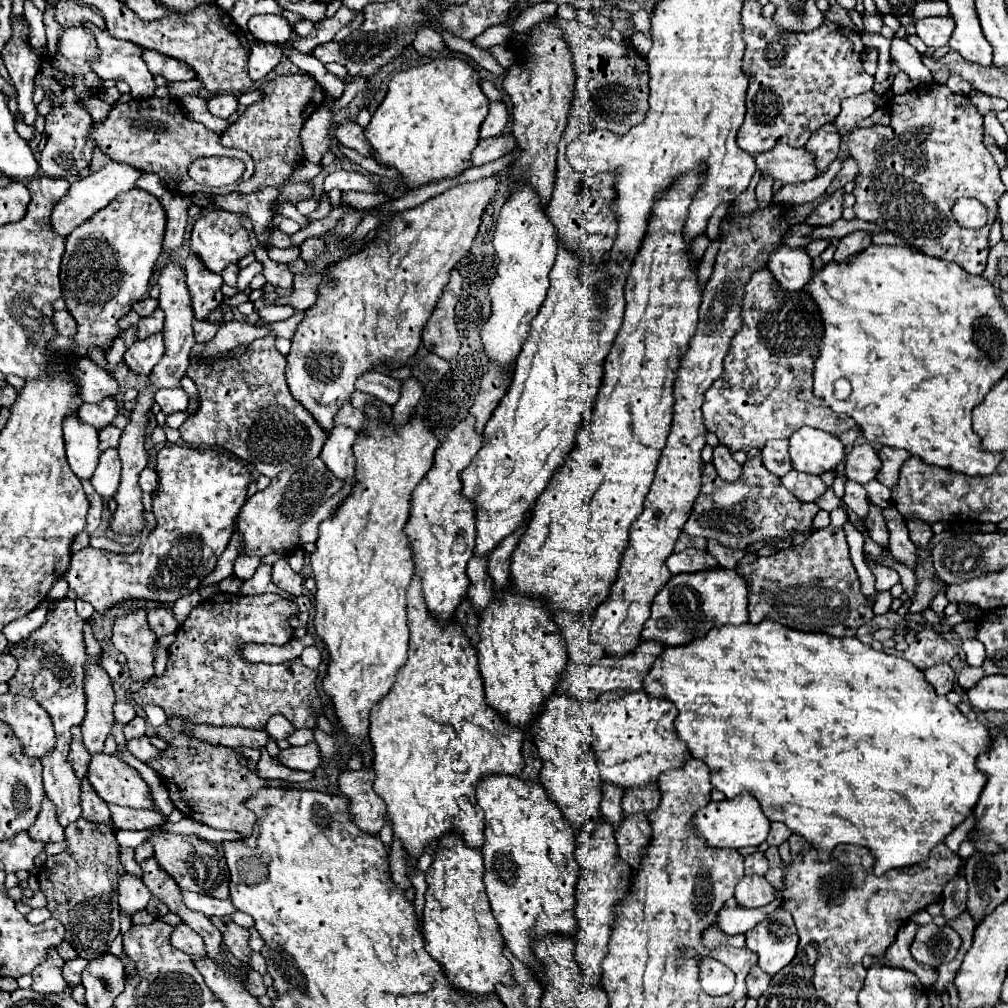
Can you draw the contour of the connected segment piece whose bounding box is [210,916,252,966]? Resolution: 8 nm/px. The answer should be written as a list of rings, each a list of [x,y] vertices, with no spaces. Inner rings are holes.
[[[228,916],[228,918],[210,918],[212,920],[212,924],[222,932],[222,944],[240,960],[240,962],[244,962],[244,966],[248,966],[248,962],[250,962],[250,954],[252,954],[252,950],[250,950],[250,946],[248,946],[248,930],[244,930],[244,928],[240,928],[238,924],[234,924],[232,922],[232,918]]]

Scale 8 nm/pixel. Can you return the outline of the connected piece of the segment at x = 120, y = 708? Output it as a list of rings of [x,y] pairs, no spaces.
[[[116,702],[114,704],[114,716],[116,716],[116,722],[128,724],[136,716],[136,710],[130,702]]]

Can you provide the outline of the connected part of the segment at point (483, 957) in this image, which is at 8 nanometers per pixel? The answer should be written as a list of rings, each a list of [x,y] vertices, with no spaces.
[[[458,832],[444,834],[436,848],[432,866],[426,870],[426,906],[424,906],[424,938],[426,952],[440,962],[450,984],[474,998],[494,992],[498,982],[512,986],[510,962],[502,954],[502,936],[492,916],[484,892],[484,864],[480,848],[470,848]]]

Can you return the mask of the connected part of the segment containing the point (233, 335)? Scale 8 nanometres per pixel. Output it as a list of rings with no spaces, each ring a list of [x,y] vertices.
[[[224,322],[214,340],[212,342],[206,342],[206,344],[194,344],[194,352],[190,352],[190,358],[210,358],[212,354],[222,354],[222,352],[228,352],[240,344],[248,346],[250,342],[254,342],[256,338],[260,336],[266,336],[270,334],[270,330],[266,328],[256,328],[248,322]]]

